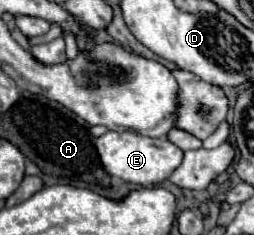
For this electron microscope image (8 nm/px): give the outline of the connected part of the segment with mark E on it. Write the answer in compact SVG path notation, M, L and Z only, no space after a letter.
M106 132L96 140L96 150L104 170L110 176L122 178L140 186L154 186L170 178L170 174L182 164L184 152L168 138L146 138L136 132Z

